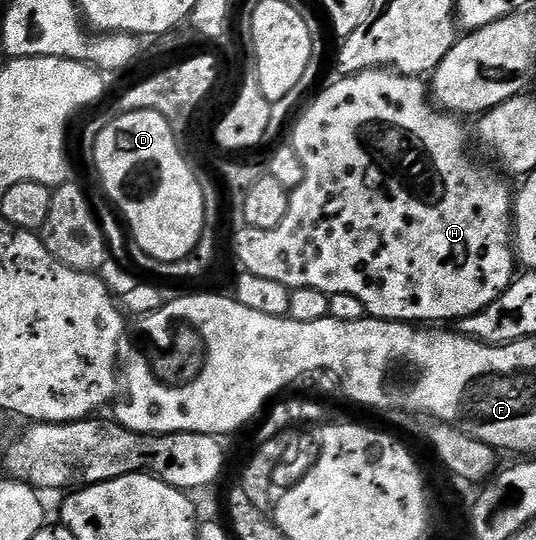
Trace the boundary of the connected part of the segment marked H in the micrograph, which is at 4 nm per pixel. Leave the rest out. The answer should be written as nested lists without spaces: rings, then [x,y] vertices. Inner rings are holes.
[[[370,68],[364,72],[358,72],[355,76],[343,76],[339,78],[336,84],[329,85],[300,114],[299,121],[296,122],[295,129],[292,130],[291,137],[289,137],[291,147],[297,150],[297,158],[301,158],[301,166],[305,166],[305,178],[301,182],[301,186],[290,189],[291,201],[289,202],[289,210],[286,212],[285,218],[281,218],[281,222],[276,228],[240,227],[240,232],[235,236],[235,256],[239,259],[240,264],[238,267],[249,274],[257,274],[257,278],[270,278],[272,282],[281,282],[281,286],[292,290],[296,288],[312,288],[313,290],[321,290],[326,296],[330,297],[336,296],[337,294],[353,294],[353,298],[358,298],[361,301],[361,306],[365,306],[367,316],[377,320],[401,320],[404,322],[443,322],[439,320],[452,320],[452,322],[458,322],[466,316],[472,316],[481,310],[485,310],[511,285],[512,280],[517,275],[517,257],[513,243],[513,188],[507,185],[509,183],[508,177],[498,167],[492,166],[490,163],[488,163],[489,165],[478,164],[471,157],[471,152],[467,149],[467,132],[463,129],[463,124],[464,121],[462,119],[456,118],[452,113],[443,111],[442,108],[433,103],[429,95],[428,85],[420,77],[402,76],[397,71],[385,68]],[[415,200],[443,200],[443,202],[437,208],[427,208],[427,206],[417,206]]]

